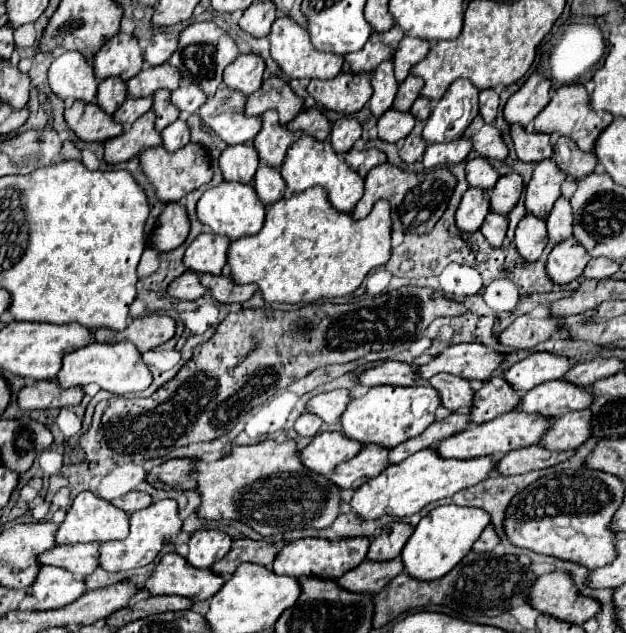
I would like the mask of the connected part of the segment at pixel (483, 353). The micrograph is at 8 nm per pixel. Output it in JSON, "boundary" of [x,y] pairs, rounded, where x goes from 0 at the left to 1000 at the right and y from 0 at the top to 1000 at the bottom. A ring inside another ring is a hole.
{"boundary":[[[733,542],[714,548],[688,573],[666,583],[676,602],[685,602],[698,589],[720,589],[740,599],[778,602],[781,592],[807,570],[804,558],[781,555],[772,542]]]}

